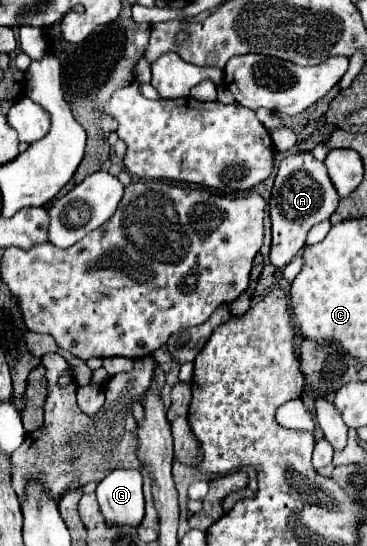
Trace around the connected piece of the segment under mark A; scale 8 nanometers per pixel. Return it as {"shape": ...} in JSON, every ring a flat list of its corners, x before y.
{"shape":[[294,153,282,159,276,175,276,183,270,197,272,215,272,253,270,261,276,267,286,267,294,255,304,247,306,233,316,223,330,219,338,207,338,191,328,175,328,169,312,153]]}

